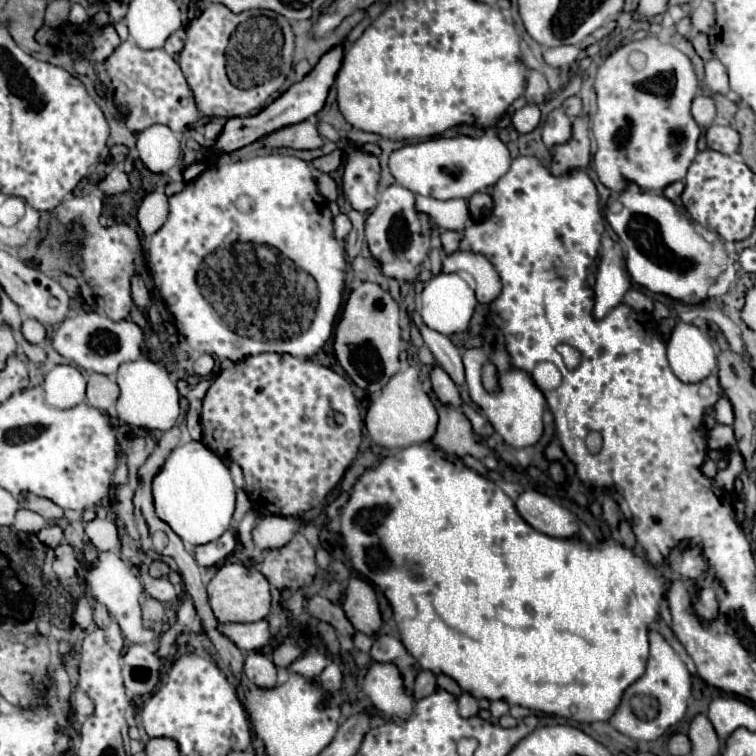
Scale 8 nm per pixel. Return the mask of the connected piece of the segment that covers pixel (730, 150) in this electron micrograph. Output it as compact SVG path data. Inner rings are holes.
M712 124L708 130L706 130L706 142L708 142L708 148L712 150L718 150L722 154L736 154L738 150L738 144L740 144L740 136L734 128L730 126L718 126L718 124Z

